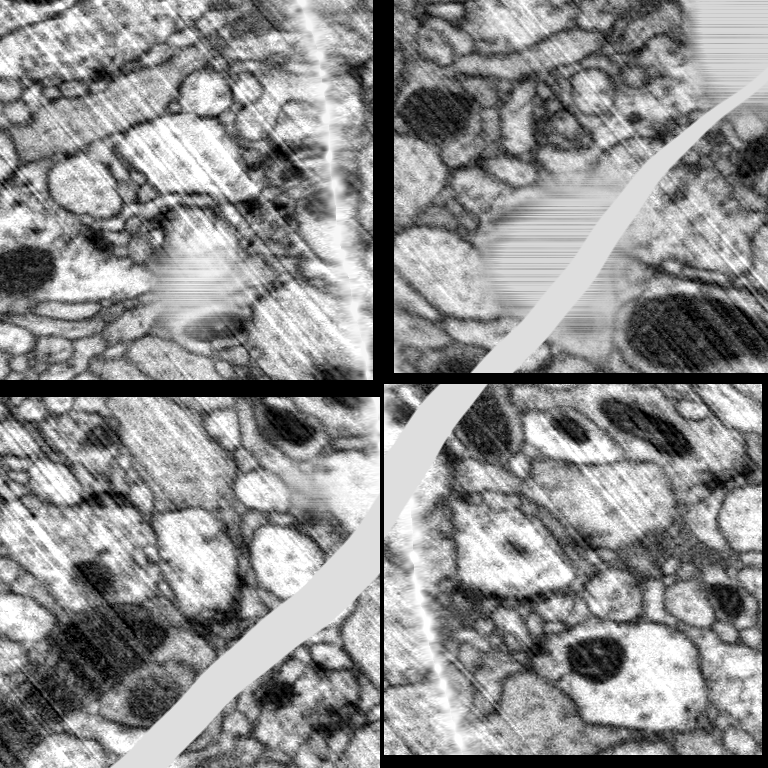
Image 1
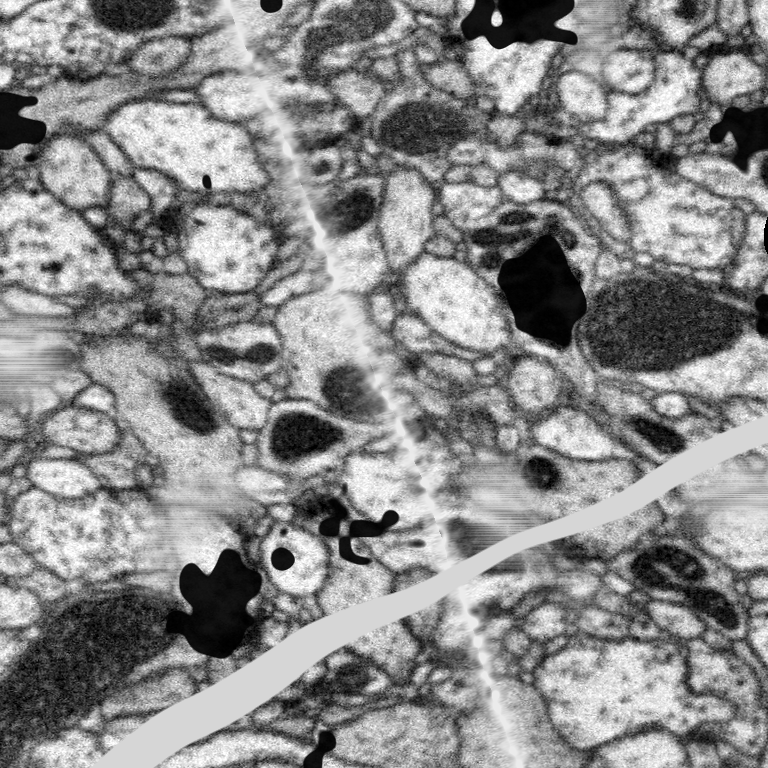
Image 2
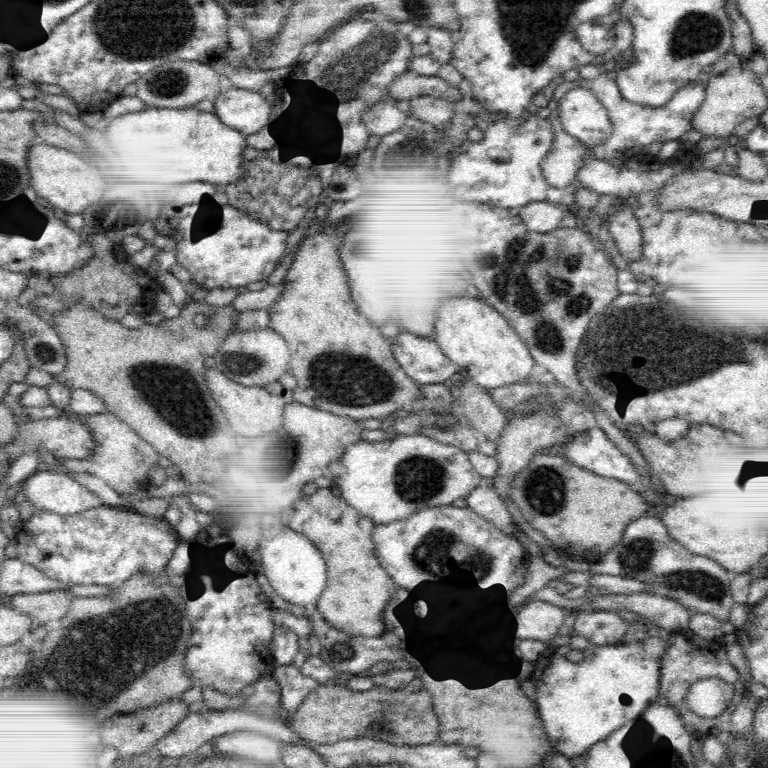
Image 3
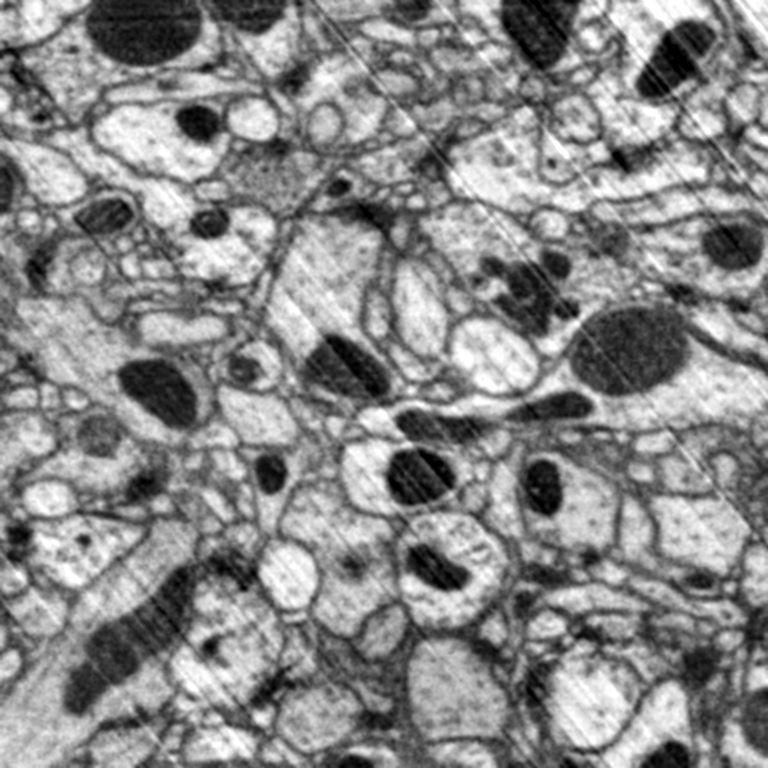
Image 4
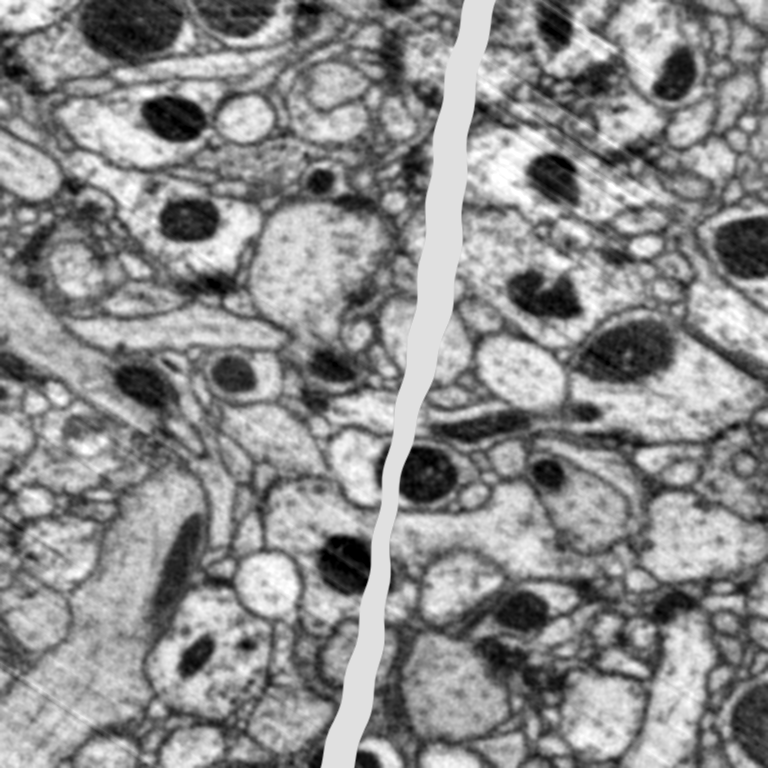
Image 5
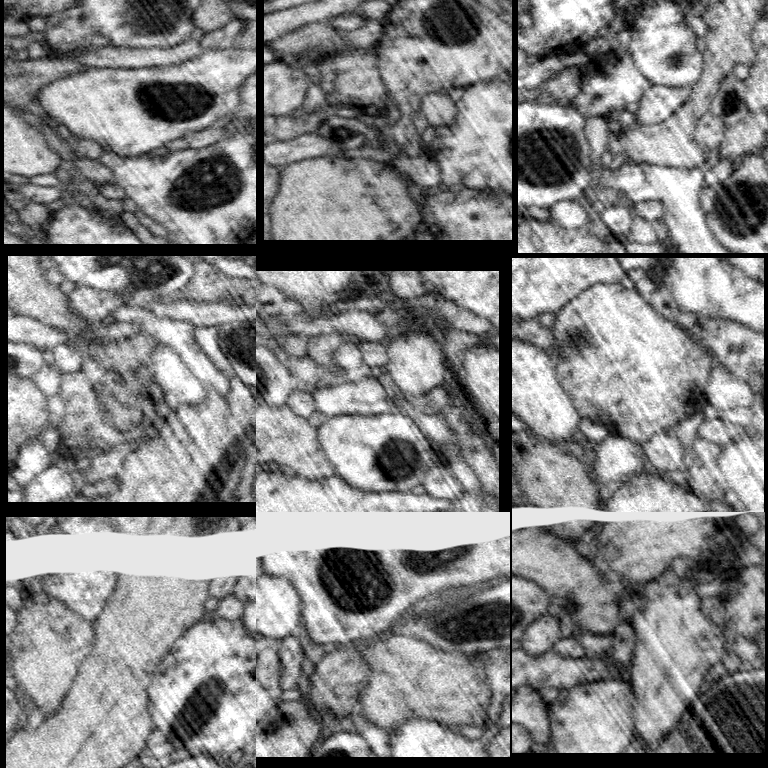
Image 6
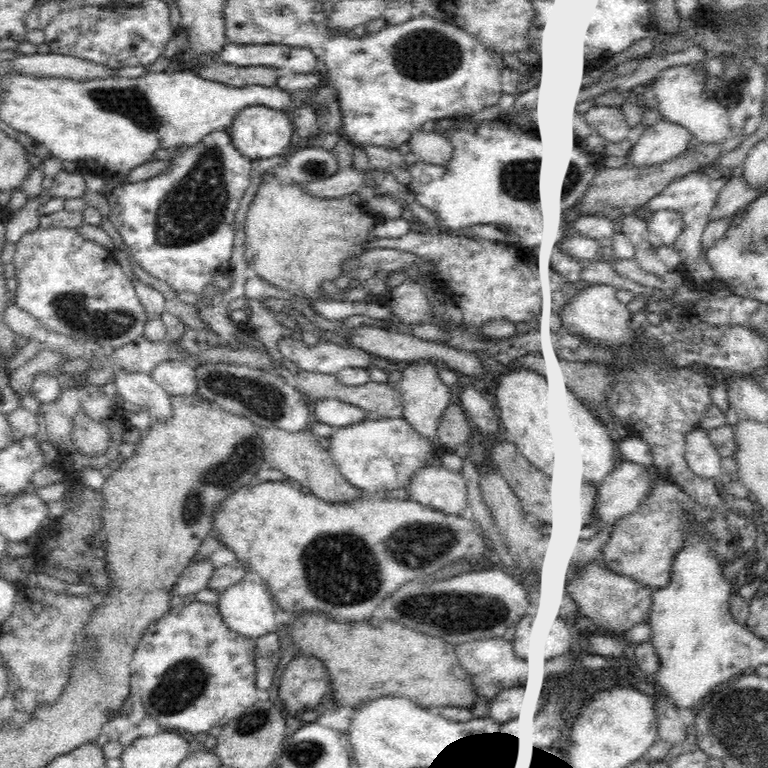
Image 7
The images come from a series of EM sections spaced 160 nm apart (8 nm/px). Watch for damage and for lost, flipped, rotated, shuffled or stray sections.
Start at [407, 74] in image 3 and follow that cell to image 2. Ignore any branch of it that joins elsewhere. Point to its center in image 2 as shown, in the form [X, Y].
[448, 75]

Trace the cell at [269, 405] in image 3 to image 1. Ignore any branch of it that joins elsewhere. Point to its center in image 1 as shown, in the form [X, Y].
[164, 360]

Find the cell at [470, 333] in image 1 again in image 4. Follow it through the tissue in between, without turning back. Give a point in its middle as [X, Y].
[412, 368]

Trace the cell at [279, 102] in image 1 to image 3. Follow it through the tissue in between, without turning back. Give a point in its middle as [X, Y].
[382, 119]

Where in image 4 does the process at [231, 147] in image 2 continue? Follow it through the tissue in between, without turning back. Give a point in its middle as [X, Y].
[185, 139]

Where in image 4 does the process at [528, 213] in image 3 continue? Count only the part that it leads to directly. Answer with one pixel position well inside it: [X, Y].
[550, 225]

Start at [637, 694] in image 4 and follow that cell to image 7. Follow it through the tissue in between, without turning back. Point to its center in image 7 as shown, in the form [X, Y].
[619, 726]

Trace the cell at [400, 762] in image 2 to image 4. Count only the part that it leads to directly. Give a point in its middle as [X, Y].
[313, 720]

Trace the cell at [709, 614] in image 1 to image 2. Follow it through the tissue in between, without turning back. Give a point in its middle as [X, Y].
[675, 619]

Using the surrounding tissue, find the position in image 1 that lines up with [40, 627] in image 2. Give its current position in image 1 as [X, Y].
[28, 641]

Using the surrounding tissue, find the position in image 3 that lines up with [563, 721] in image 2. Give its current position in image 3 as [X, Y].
[557, 714]

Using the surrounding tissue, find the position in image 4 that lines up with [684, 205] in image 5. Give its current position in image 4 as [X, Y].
[672, 203]

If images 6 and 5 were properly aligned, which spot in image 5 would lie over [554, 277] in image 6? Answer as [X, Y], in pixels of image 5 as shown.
[576, 298]

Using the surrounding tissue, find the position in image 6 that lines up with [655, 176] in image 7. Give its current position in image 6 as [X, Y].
[643, 144]

